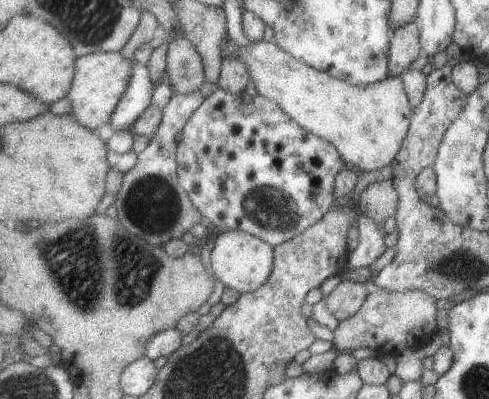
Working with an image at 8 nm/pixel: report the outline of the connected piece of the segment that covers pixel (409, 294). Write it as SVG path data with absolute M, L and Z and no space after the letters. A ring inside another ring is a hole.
M374 287L360 310L350 318L340 321L333 330L333 346L340 352L372 348L380 356L395 357L405 348L423 345L433 336L442 334L436 321L439 311L436 299L424 291L387 291Z

